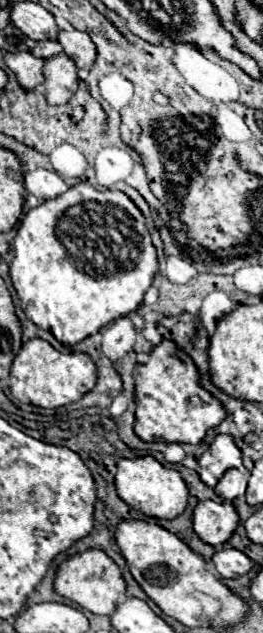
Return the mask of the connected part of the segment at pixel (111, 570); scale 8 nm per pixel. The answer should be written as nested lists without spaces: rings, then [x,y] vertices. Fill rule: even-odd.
[[[89,548],[63,560],[57,568],[53,586],[59,596],[79,604],[83,610],[89,610],[93,614],[111,614],[111,610],[115,610],[115,602],[125,594],[125,582],[121,578],[121,570],[99,548]]]

